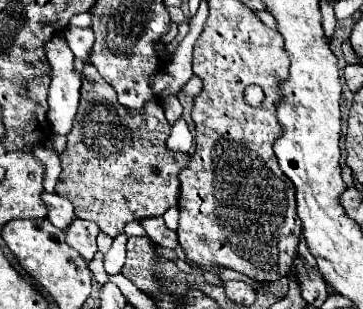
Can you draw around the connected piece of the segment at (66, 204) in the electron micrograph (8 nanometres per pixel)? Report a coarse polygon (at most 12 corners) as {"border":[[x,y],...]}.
{"border":[[43,192],[47,220],[65,230],[75,218],[73,204]]}

